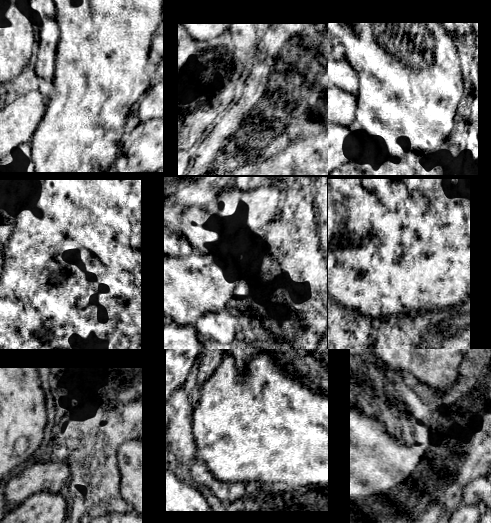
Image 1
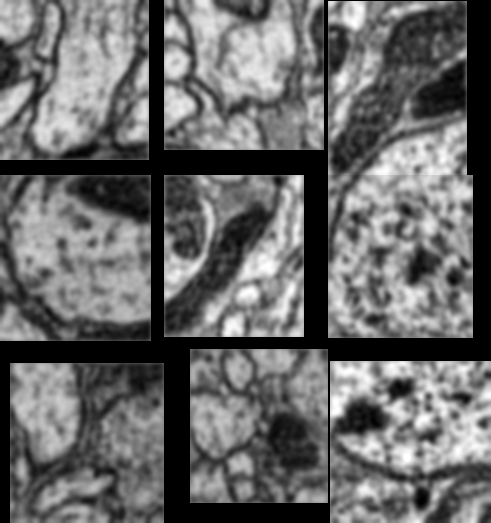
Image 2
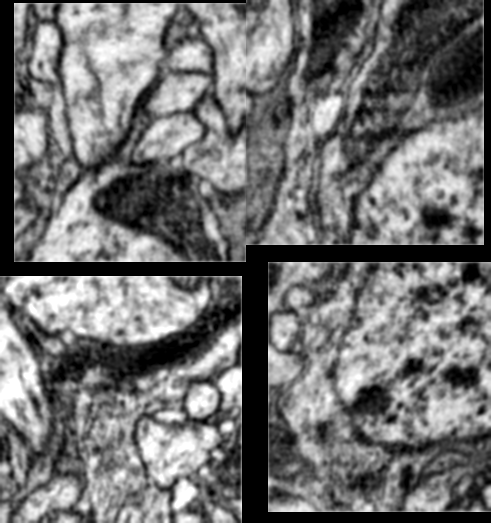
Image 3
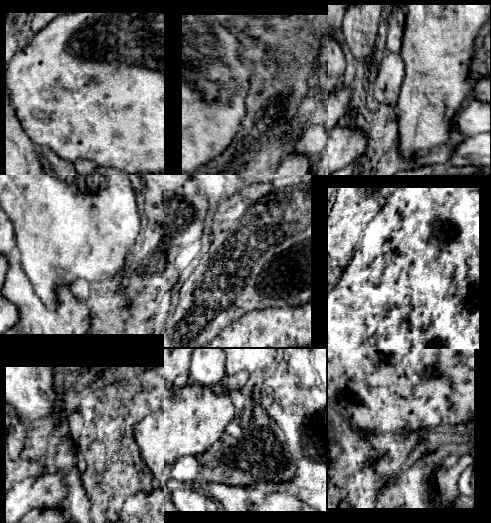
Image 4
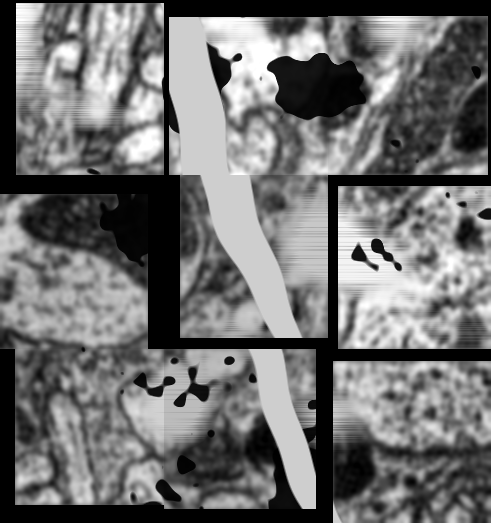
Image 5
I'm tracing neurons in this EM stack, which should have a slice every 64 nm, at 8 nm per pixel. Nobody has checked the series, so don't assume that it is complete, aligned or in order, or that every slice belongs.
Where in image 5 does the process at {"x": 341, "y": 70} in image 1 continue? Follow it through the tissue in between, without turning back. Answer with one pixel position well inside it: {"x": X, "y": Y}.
{"x": 157, "y": 69}

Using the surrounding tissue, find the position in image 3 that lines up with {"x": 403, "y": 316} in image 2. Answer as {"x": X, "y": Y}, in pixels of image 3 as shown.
{"x": 447, "y": 315}

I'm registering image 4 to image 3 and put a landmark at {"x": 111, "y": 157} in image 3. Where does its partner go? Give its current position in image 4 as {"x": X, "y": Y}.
{"x": 432, "y": 161}

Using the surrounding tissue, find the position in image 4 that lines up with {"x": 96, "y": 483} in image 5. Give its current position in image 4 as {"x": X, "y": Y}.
{"x": 97, "y": 510}

